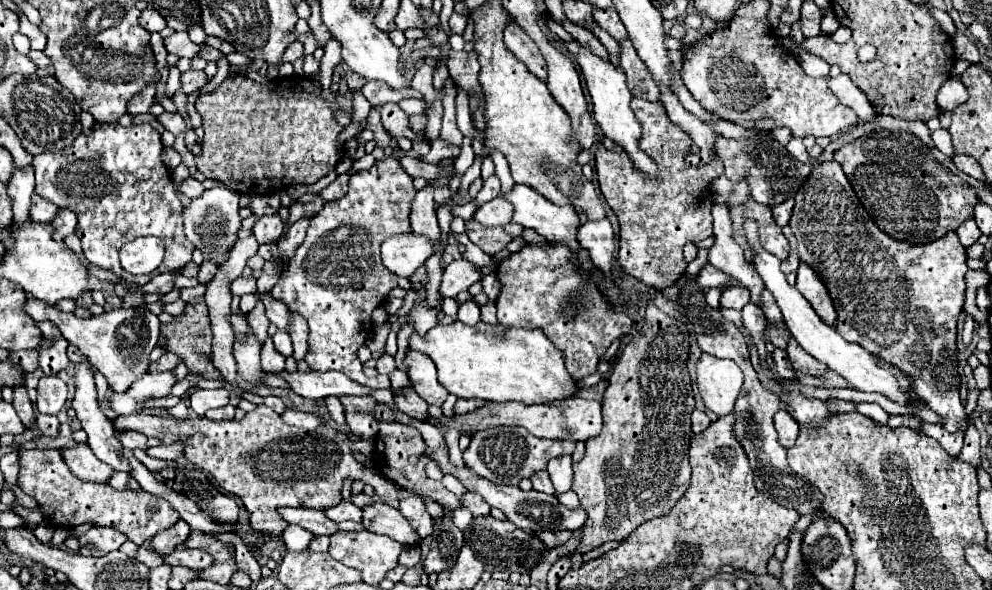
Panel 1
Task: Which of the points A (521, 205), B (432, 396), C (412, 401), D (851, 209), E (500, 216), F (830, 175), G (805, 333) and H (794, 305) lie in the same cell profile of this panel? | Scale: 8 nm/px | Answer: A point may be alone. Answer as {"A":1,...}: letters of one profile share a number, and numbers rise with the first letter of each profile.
{"A":1,"B":2,"C":3,"D":4,"E":5,"F":4,"G":6,"H":6}

